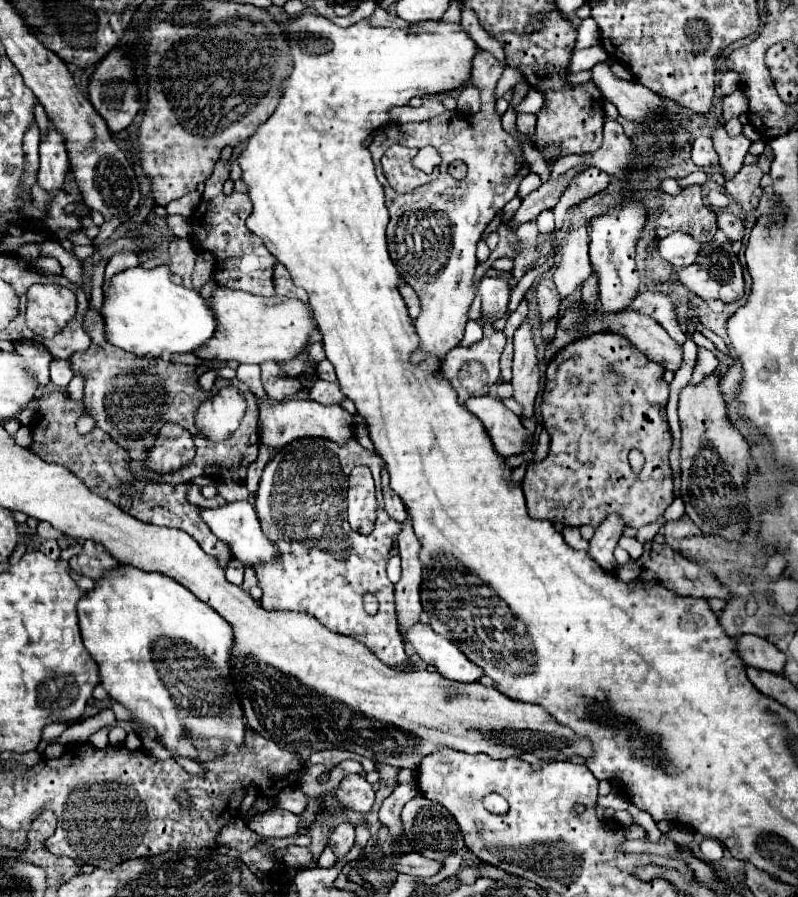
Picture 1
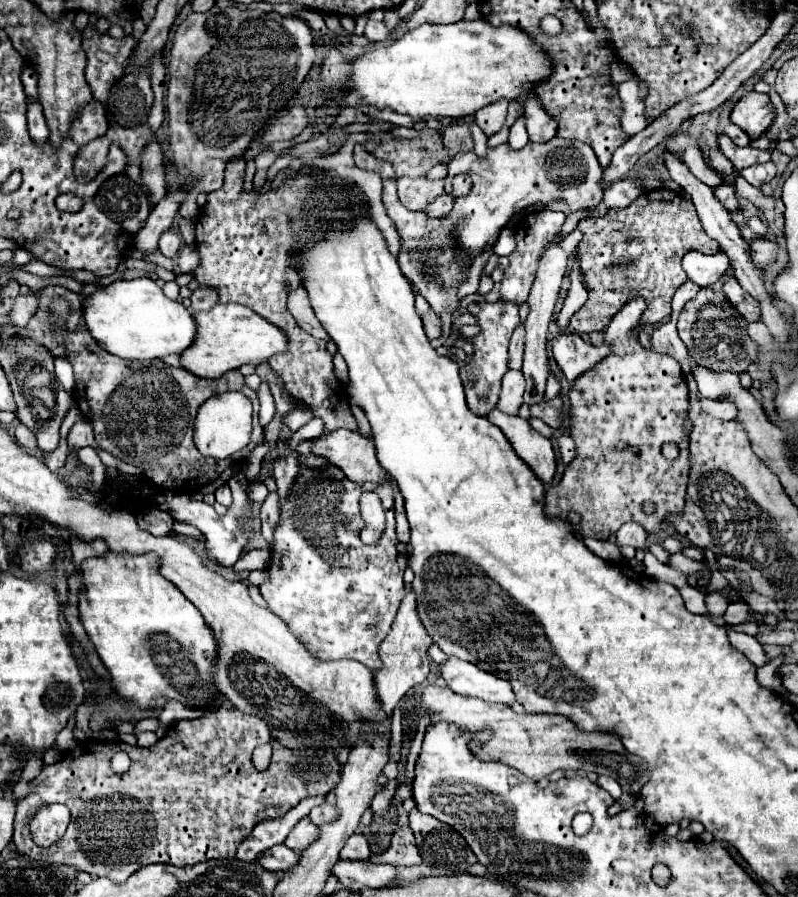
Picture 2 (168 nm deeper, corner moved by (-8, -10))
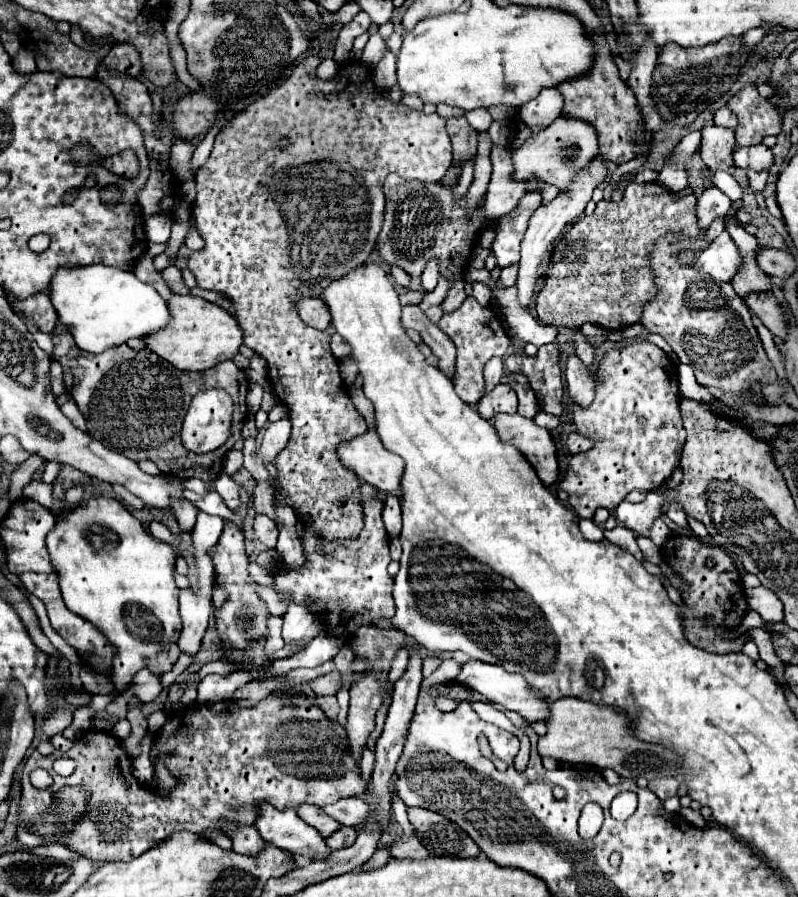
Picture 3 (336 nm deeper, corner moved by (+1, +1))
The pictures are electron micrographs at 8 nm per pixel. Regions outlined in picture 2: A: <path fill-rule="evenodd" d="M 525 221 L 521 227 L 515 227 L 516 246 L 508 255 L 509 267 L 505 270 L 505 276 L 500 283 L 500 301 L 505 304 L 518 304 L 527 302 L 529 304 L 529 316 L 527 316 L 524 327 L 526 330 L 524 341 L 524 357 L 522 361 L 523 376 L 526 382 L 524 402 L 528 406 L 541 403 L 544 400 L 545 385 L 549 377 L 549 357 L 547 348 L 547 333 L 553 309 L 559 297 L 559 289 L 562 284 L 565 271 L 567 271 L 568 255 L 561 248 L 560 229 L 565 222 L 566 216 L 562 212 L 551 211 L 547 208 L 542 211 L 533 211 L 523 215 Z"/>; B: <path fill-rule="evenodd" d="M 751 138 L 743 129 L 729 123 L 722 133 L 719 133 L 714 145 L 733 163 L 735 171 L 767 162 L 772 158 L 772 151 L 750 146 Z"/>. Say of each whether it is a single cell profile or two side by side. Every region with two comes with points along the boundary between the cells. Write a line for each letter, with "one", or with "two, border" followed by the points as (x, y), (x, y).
A: two, border (559, 236), (541, 253), (534, 281), (526, 301)
B: two, border (722, 132), (739, 146), (749, 146)

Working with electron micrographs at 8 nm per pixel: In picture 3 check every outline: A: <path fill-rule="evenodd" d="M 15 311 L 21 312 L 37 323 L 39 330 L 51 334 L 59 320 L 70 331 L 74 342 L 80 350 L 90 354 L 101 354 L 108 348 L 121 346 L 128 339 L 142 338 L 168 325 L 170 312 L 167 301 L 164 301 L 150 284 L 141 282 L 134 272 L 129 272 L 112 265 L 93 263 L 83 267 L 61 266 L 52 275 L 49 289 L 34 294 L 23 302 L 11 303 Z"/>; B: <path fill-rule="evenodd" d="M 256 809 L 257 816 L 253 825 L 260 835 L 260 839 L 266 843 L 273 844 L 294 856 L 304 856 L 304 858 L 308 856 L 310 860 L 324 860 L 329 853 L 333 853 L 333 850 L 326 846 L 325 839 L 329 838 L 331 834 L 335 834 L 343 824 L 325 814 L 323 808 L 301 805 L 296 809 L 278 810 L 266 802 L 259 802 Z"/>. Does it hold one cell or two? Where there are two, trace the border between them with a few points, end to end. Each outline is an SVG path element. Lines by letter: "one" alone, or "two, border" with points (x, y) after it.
A: two, border (48, 291), (49, 300), (59, 319)
B: two, border (296, 809), (297, 814), (325, 838)

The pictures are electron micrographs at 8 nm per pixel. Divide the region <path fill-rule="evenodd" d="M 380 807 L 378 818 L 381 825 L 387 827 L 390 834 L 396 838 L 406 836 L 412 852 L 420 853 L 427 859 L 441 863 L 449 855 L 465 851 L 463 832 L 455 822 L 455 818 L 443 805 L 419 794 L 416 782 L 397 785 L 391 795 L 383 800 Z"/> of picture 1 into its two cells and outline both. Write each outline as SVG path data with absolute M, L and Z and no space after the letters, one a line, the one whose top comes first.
M416 782L408 785L399 784L394 791L383 800L379 809L379 821L382 826L387 827L390 834L396 838L404 836L404 827L402 826L401 812L407 801L410 801L418 795L418 785Z
M418 794L405 803L401 812L404 836L412 847L412 852L420 853L427 859L442 862L453 853L465 851L463 832L451 813L435 801L430 801L423 794Z

